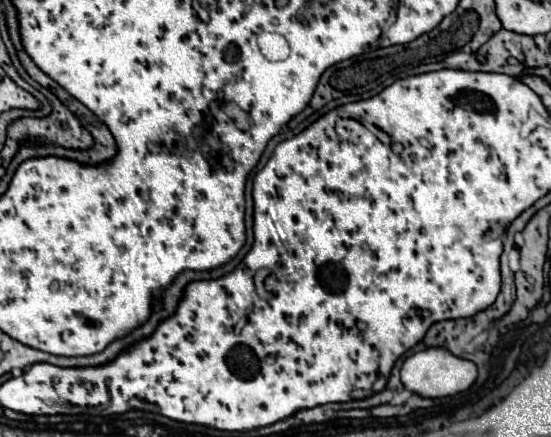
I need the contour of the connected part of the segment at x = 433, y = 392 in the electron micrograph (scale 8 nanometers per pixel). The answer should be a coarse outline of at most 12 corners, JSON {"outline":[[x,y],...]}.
{"outline":[[431,348],[401,366],[405,390],[445,398],[471,388],[471,360]]}

